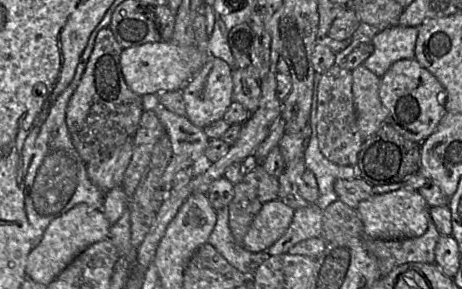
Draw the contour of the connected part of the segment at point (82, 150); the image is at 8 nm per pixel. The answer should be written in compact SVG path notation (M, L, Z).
M100 28L92 52L66 109L66 124L72 143L84 163L108 157L133 137L145 111L143 97L127 85L120 65L123 47L110 28Z

